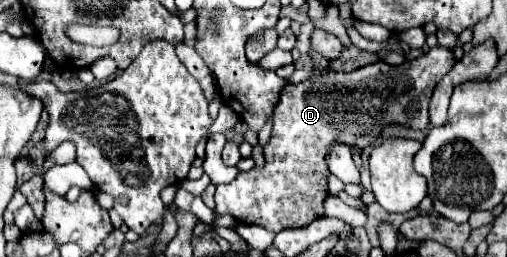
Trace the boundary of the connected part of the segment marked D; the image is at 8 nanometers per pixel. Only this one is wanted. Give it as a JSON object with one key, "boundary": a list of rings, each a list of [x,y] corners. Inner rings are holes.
{"boundary":[[[436,46],[420,58],[406,60],[402,66],[390,66],[382,60],[362,66],[354,72],[326,72],[322,76],[310,76],[304,82],[288,84],[280,90],[278,104],[274,106],[274,128],[268,144],[264,146],[266,164],[248,172],[238,172],[230,184],[216,186],[216,208],[220,214],[230,214],[242,224],[256,224],[274,234],[288,228],[304,228],[316,218],[324,216],[324,200],[328,196],[328,154],[332,144],[354,146],[360,152],[380,140],[382,130],[390,124],[398,124],[410,130],[424,130],[428,126],[428,104],[436,84],[454,66],[454,56],[448,48]]]}

